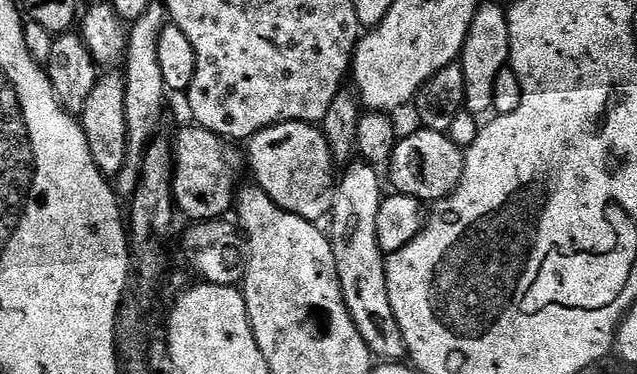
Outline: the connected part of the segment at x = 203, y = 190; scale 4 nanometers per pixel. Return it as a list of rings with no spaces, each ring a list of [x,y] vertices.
[[[188,124],[177,134],[177,142],[173,146],[173,201],[176,209],[181,210],[187,217],[193,218],[194,223],[211,222],[221,220],[226,217],[225,214],[234,209],[235,195],[239,189],[239,181],[237,177],[241,174],[241,166],[243,170],[243,158],[232,150],[230,143],[218,136],[212,134],[211,131],[205,130],[196,124]]]

